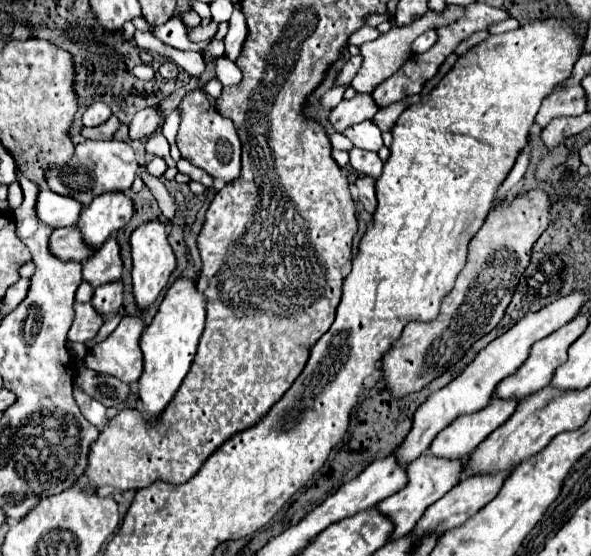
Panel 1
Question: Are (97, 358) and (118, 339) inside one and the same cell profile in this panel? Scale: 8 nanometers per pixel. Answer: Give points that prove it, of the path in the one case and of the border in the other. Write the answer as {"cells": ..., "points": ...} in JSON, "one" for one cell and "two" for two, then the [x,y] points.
{"cells":"one","points":[[110,351]]}

